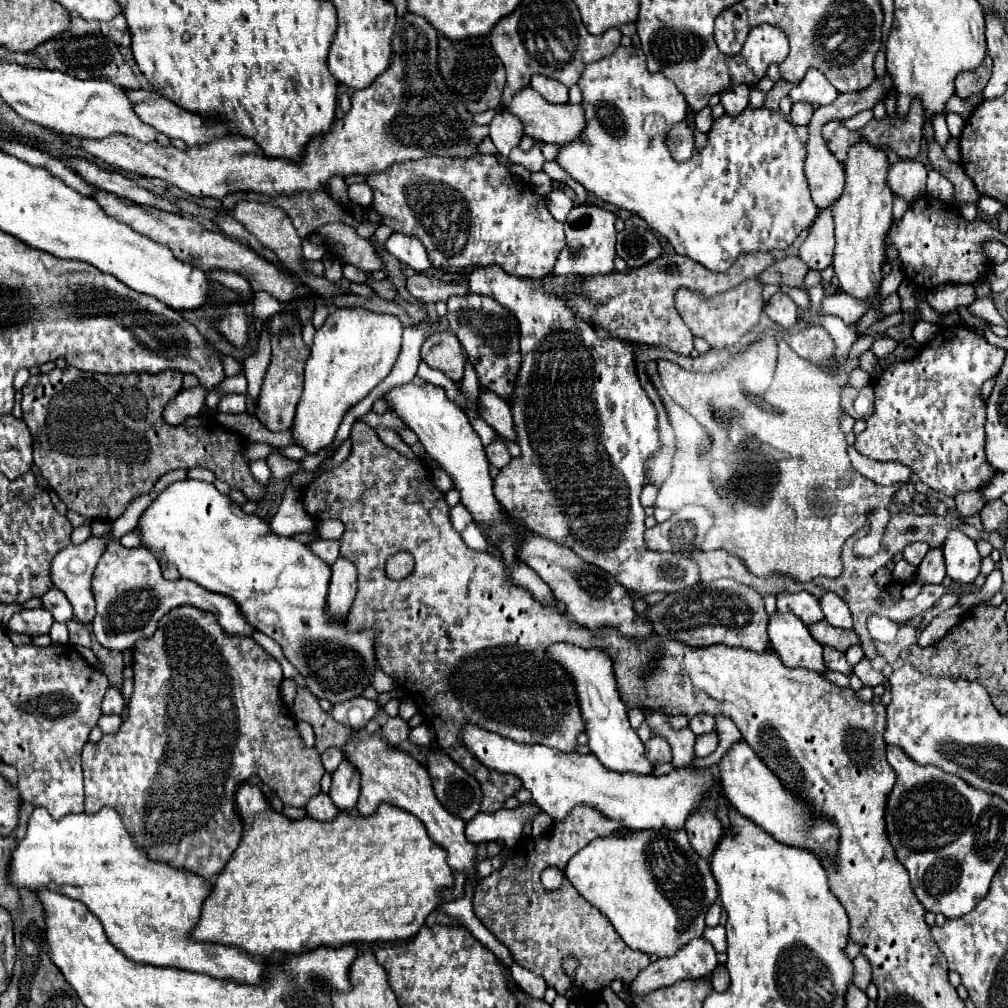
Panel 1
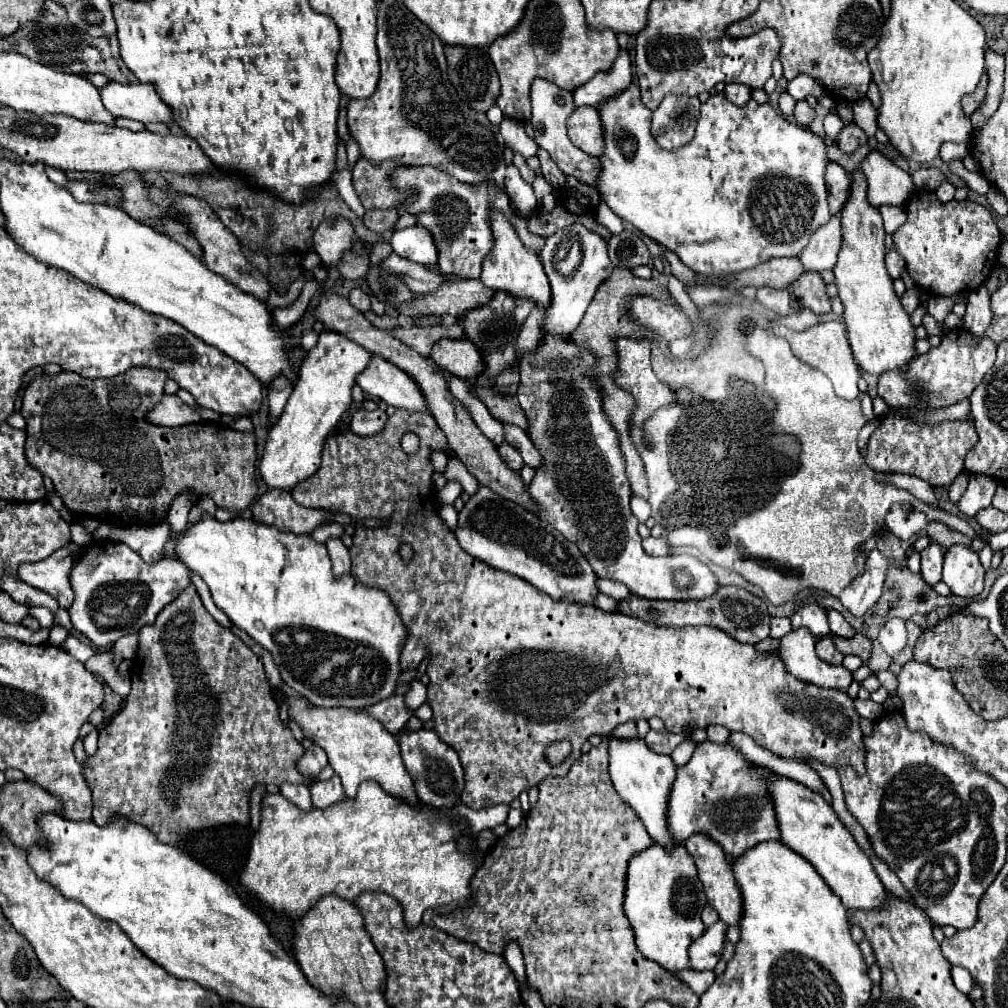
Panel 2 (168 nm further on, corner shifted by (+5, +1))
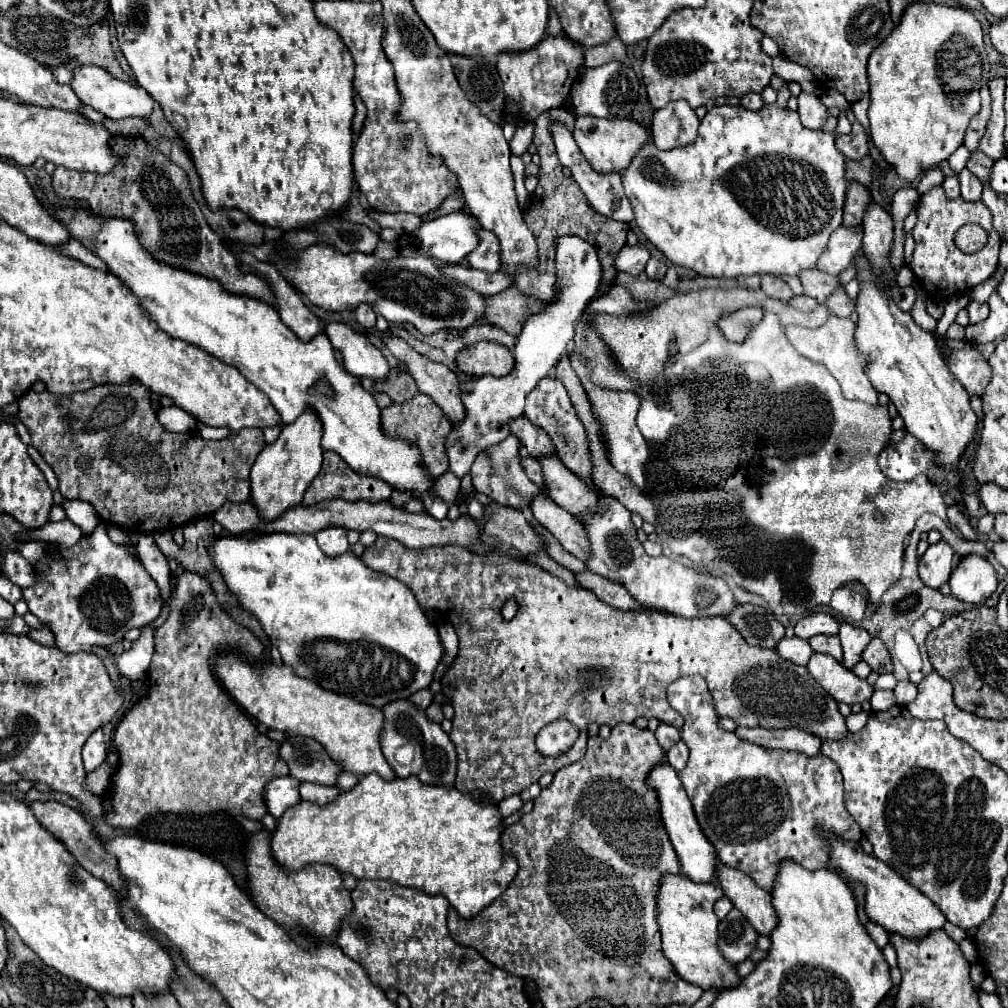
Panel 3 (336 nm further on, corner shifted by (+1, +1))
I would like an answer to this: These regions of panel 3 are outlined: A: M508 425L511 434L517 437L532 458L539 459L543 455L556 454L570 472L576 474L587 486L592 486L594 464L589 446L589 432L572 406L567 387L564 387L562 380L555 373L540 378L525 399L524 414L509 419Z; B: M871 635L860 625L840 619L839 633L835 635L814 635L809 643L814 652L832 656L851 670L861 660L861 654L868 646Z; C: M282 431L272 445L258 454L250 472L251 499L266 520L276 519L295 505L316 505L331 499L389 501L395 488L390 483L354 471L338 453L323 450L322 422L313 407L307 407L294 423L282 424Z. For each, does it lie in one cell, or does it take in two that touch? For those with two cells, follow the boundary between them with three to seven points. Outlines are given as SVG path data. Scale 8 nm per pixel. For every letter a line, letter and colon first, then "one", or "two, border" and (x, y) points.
A: two, border (525, 413), (525, 416), (531, 422), (537, 424), (548, 436), (555, 453)
B: two, border (837, 635), (842, 649), (841, 661)
C: two, border (323, 450), (322, 468), (305, 489), (300, 501), (301, 503)

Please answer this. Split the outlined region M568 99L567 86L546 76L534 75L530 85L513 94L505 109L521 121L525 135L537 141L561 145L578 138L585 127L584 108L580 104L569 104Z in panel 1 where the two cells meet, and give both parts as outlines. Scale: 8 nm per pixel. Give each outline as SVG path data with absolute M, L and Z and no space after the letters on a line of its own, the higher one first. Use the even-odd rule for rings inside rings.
M534 75L530 85L537 90L547 102L553 104L568 104L569 89L557 80L552 80L543 75Z
M531 85L515 92L509 106L505 109L521 121L524 134L537 141L541 140L555 145L567 144L578 138L580 133L584 131L584 108L580 104L553 104L547 102Z

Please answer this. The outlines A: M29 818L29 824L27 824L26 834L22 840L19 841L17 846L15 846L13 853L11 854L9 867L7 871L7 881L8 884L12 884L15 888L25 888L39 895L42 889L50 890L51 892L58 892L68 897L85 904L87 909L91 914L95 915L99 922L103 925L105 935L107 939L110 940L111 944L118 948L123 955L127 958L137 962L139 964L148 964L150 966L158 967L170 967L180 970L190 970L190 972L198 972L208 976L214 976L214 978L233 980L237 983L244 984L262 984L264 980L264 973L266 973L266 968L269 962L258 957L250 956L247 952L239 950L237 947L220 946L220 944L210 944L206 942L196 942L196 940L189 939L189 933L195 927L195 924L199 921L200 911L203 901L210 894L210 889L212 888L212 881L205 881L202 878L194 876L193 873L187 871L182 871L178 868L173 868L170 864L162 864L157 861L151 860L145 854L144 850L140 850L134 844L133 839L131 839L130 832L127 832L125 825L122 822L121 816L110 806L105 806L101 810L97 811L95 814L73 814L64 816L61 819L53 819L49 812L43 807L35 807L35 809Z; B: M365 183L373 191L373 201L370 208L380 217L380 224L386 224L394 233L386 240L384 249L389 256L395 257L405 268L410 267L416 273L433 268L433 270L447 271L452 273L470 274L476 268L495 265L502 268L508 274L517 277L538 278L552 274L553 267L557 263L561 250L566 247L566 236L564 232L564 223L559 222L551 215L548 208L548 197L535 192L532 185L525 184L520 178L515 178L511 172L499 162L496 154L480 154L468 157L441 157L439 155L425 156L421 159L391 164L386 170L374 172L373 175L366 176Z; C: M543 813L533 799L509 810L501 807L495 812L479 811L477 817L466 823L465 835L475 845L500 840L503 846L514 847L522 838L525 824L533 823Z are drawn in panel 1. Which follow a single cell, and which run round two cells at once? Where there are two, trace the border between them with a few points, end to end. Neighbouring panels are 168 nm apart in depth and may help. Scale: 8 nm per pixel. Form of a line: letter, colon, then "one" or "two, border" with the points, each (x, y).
A: one
B: two, border (394, 233), (396, 231), (407, 235), (414, 235), (424, 248), (432, 267)
C: one

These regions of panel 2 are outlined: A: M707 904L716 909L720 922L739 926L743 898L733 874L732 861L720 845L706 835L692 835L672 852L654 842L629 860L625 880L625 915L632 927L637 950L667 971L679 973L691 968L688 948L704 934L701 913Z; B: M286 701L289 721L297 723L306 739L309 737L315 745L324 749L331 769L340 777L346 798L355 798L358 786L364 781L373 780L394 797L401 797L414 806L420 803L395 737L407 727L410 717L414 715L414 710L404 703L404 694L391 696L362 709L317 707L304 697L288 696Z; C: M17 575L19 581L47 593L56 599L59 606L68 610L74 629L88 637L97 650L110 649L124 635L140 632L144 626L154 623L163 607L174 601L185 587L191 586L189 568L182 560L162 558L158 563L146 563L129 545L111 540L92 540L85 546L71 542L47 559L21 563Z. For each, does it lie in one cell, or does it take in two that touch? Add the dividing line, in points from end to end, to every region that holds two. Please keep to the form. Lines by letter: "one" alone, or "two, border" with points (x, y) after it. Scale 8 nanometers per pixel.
A: two, border (683, 844), (693, 859), (697, 877), (702, 883), (707, 903)
B: two, border (364, 709), (377, 718), (394, 735)
C: two, border (83, 546), (75, 556), (74, 563), (69, 570), (69, 582), (74, 597), (67, 609)

